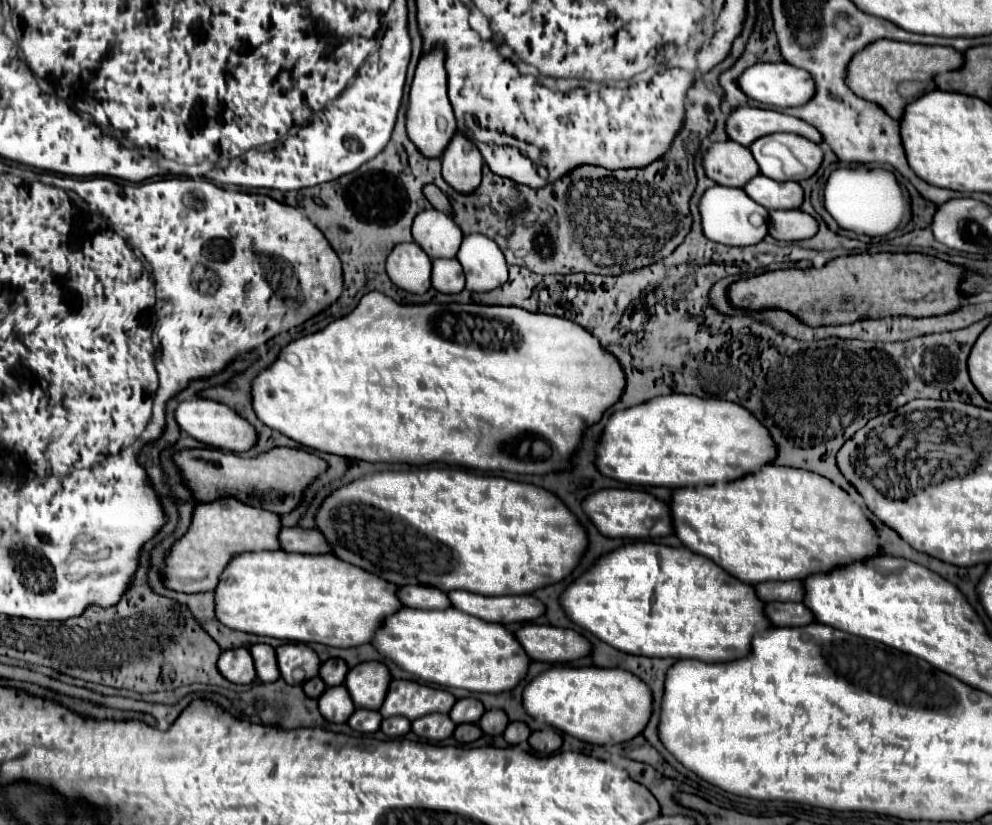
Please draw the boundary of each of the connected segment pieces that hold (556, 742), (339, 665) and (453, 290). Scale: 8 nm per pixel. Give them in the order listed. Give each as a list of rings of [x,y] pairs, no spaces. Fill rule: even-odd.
[[[544,728],[544,730],[532,732],[528,742],[536,752],[550,754],[550,752],[556,752],[562,746],[562,736],[554,728]]]
[[[330,658],[320,668],[320,678],[328,686],[340,686],[348,674],[348,664],[342,658]]]
[[[456,258],[432,262],[432,286],[442,294],[458,294],[464,290],[464,272]]]

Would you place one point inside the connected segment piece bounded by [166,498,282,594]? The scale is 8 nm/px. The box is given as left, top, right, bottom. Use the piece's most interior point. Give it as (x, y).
(226, 527)

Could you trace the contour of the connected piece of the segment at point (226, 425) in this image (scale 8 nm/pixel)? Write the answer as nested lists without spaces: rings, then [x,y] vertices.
[[[192,398],[188,402],[182,402],[176,410],[176,420],[186,434],[200,440],[202,444],[208,444],[208,446],[214,446],[220,450],[248,452],[258,442],[258,432],[246,418],[236,414],[226,404],[220,404],[220,402],[214,402],[208,398]]]

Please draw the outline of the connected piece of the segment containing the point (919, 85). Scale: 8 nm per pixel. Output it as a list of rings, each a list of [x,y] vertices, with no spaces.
[[[878,40],[858,52],[850,66],[848,66],[848,86],[864,100],[880,104],[892,118],[902,120],[908,102],[914,102],[926,92],[932,92],[934,76],[942,72],[958,70],[964,66],[964,54],[948,48],[948,46],[924,46],[924,44],[908,44],[908,42],[892,42],[892,40]]]

